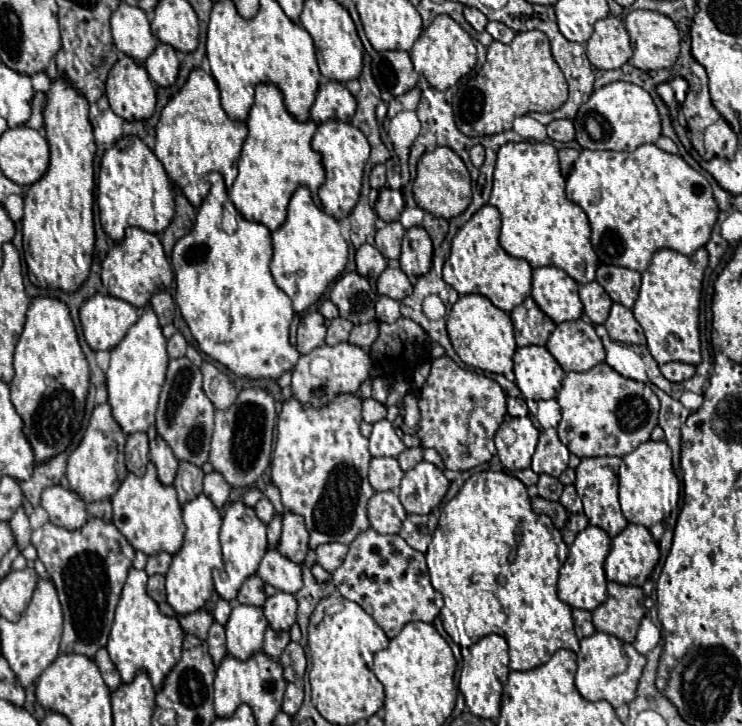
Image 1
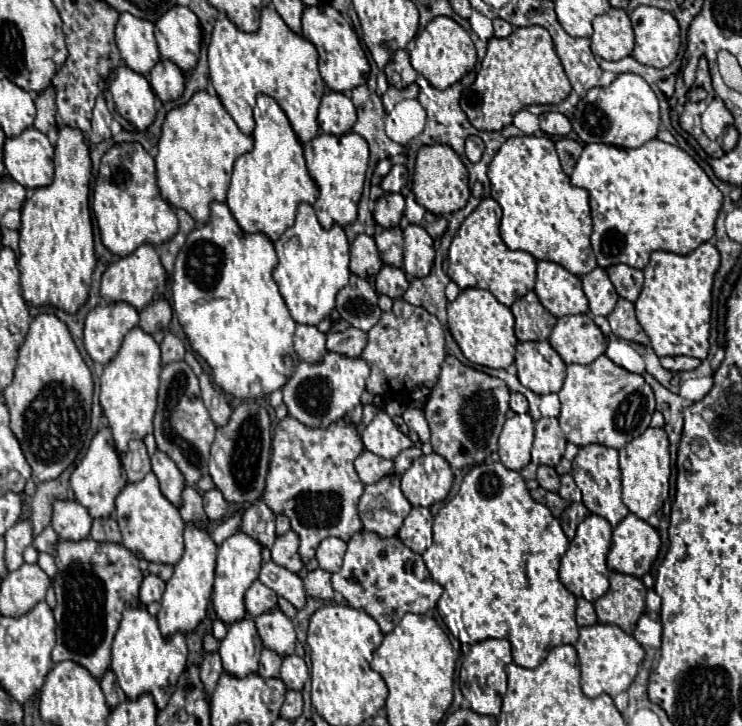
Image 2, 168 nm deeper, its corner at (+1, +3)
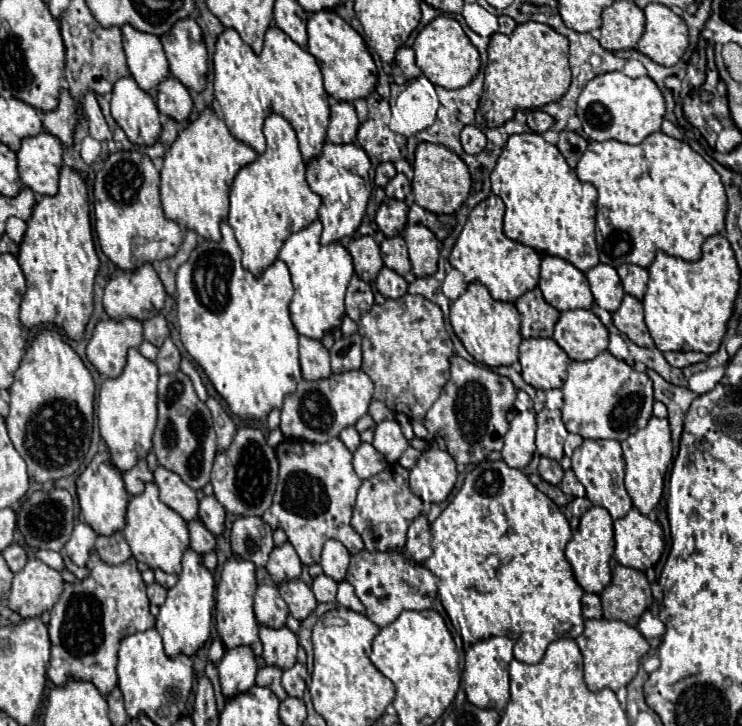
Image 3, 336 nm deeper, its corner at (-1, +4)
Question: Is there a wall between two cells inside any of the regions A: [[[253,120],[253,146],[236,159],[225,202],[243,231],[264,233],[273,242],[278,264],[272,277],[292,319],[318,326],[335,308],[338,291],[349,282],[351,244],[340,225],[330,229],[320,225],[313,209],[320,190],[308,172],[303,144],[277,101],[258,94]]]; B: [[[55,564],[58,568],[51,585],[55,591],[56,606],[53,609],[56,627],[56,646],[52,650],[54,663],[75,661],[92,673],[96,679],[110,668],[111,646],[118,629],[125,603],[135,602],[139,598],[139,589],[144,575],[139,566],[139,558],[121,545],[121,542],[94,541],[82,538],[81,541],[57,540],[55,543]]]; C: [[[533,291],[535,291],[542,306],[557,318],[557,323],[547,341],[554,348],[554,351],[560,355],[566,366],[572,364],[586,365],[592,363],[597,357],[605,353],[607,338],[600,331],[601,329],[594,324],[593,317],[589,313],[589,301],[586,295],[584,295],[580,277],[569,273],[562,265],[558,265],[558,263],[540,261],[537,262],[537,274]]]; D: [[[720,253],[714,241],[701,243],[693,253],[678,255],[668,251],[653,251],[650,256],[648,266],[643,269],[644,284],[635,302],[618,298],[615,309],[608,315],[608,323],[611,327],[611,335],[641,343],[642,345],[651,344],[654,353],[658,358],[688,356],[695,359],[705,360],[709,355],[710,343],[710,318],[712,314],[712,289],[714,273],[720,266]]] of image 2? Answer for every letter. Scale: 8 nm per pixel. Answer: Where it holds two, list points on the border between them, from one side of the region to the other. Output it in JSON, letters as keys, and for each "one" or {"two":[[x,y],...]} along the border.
{"A":{"two":[[313,205],[302,201],[296,208],[293,223],[273,242]]},"B":"one","C":{"two":[[588,313],[566,314],[557,318]]},"D":{"two":[[635,302],[635,317],[650,343]]}}

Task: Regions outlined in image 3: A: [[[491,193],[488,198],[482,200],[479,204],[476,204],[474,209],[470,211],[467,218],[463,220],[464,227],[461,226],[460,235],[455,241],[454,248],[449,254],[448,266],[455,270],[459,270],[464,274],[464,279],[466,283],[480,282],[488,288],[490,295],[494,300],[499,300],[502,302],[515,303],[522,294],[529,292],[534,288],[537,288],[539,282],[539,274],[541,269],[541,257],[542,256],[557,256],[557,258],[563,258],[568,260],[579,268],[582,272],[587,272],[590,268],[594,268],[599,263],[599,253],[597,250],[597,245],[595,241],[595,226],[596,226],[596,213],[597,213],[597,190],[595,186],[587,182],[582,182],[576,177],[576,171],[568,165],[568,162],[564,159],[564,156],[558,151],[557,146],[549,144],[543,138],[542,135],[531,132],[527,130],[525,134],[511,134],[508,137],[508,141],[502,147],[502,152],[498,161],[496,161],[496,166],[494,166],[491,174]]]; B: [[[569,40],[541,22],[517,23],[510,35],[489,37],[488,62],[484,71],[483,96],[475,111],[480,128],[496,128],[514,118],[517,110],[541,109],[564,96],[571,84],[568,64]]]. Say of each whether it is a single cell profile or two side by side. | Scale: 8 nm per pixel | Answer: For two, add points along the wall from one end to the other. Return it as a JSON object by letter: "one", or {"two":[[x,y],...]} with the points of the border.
{"A":{"two":[[491,193],[497,195],[504,205],[503,233],[511,239],[530,245],[541,256]]},"B":"one"}

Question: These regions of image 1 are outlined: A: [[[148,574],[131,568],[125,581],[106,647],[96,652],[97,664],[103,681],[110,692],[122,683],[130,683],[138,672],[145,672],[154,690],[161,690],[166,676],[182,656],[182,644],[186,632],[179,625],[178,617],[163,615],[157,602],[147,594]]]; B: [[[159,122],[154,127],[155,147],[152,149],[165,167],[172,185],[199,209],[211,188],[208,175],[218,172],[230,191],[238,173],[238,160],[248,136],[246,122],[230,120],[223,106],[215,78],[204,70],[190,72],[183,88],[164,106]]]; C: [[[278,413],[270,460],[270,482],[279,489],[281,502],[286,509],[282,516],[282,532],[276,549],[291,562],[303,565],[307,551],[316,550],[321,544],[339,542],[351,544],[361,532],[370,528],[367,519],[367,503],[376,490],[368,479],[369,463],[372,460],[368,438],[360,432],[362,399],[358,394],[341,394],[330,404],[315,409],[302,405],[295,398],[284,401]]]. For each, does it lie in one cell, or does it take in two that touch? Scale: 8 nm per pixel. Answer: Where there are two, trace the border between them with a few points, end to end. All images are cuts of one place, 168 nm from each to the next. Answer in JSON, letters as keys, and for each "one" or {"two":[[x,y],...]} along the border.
{"A":{"two":[[106,647],[108,657],[116,667],[122,682]]},"B":"one","C":{"two":[[286,511],[297,513],[302,518],[304,528],[308,534],[308,548]]}}

